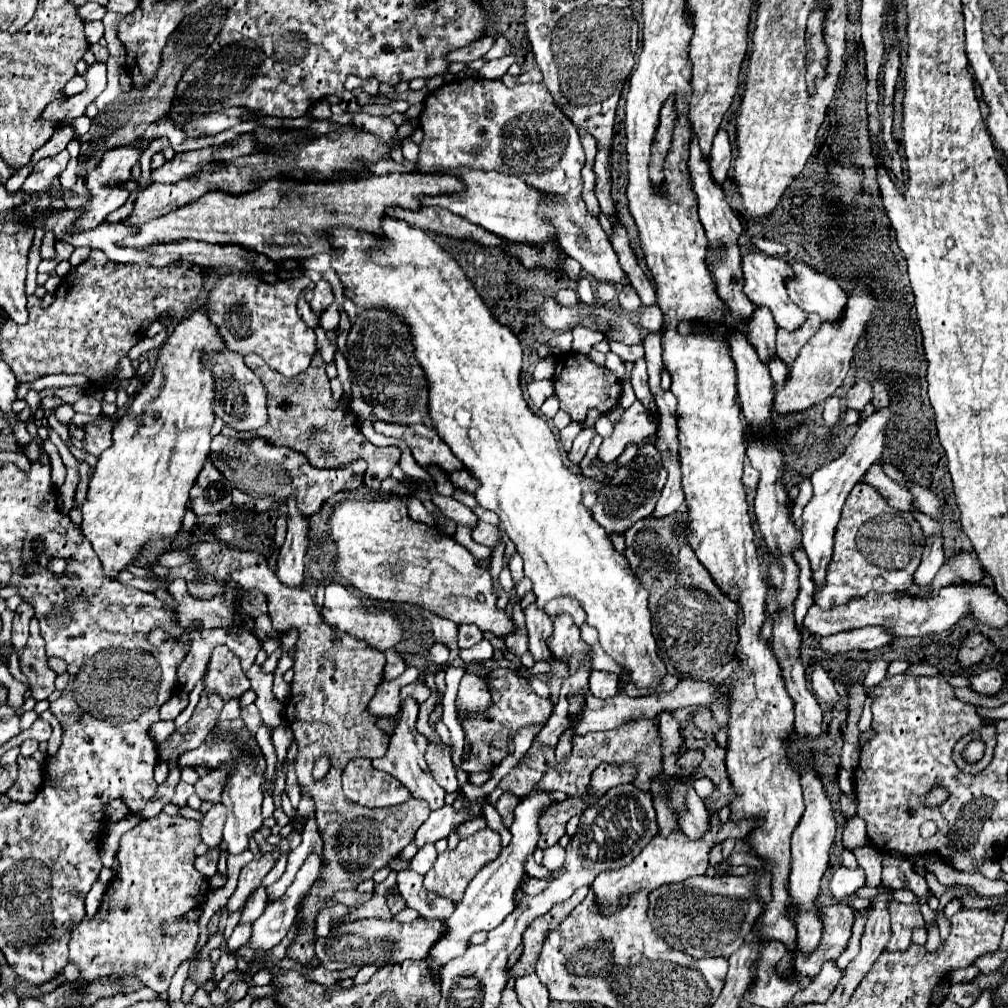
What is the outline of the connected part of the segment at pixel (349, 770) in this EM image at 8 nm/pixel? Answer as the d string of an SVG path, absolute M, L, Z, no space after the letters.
M353 759L343 771L343 793L365 807L391 807L409 799L407 787L403 787L393 775L371 767L371 759Z

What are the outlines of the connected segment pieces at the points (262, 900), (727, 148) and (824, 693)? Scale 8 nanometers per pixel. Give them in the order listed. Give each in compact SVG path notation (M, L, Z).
M257 887L251 897L247 899L243 911L241 911L241 921L239 923L253 923L267 907L267 887Z
M725 129L717 131L717 135L713 139L713 149L711 149L709 159L711 159L711 171L715 175L715 181L723 183L727 173L729 173L731 161L733 161L731 141L729 141L729 133Z
M815 663L811 669L811 687L813 687L813 693L827 703L835 703L839 699L833 687L833 679L829 677L829 673L823 669L821 663Z

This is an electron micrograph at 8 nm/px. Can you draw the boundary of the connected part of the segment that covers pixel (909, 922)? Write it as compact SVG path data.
M889 901L887 909L891 915L891 939L885 951L905 951L911 945L911 933L925 927L925 919L921 917L919 905Z

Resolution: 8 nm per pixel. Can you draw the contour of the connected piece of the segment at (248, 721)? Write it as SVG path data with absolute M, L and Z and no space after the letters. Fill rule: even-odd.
M247 707L247 709L243 709L243 711L241 711L241 717L243 717L243 721L245 721L245 729L249 731L249 735L255 737L257 729L261 727L261 717L259 717L257 707Z

